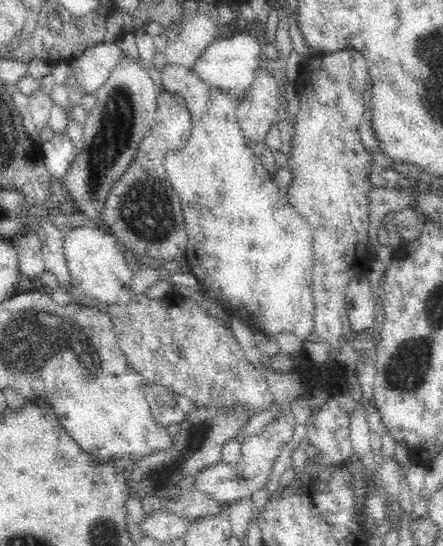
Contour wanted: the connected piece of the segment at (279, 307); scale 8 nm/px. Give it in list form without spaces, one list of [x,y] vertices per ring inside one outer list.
[[[166,65],[161,70],[162,77],[162,91],[170,92],[172,94],[180,94],[185,99],[185,104],[189,106],[191,117],[193,118],[193,125],[190,136],[188,136],[186,144],[176,148],[176,150],[168,150],[163,162],[163,172],[170,184],[176,188],[176,194],[180,196],[182,202],[182,215],[186,220],[186,232],[188,232],[188,240],[186,240],[186,252],[184,258],[187,260],[189,270],[196,276],[199,284],[207,290],[211,290],[215,294],[223,297],[227,301],[232,313],[236,313],[244,323],[250,326],[254,331],[258,330],[264,334],[269,334],[273,339],[274,336],[280,333],[290,332],[294,333],[303,343],[307,340],[311,341],[310,335],[312,327],[315,325],[314,320],[314,297],[313,288],[311,287],[312,280],[312,266],[314,266],[314,237],[313,229],[302,212],[294,209],[294,204],[290,202],[289,195],[282,192],[272,180],[272,176],[262,166],[260,156],[256,156],[250,148],[250,141],[241,130],[237,118],[237,110],[230,108],[228,110],[228,96],[221,92],[221,89],[213,88],[200,78],[196,78],[191,70],[179,65]]]

